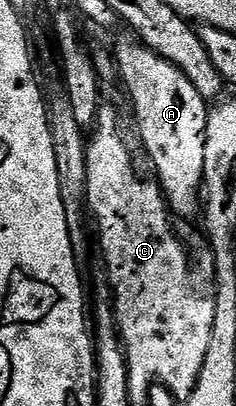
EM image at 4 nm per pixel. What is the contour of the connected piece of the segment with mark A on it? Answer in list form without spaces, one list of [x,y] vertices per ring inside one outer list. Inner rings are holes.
[[[142,42],[119,43],[113,50],[118,78],[123,78],[131,94],[139,139],[155,166],[154,178],[163,188],[167,206],[176,216],[195,215],[201,211],[201,188],[205,169],[208,100],[193,89],[193,81],[169,61],[153,53]],[[179,214],[179,215],[178,215]]]

